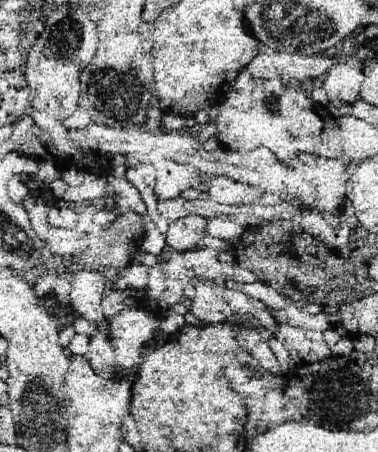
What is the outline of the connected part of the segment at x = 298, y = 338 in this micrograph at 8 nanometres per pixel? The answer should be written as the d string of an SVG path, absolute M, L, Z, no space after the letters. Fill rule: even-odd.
M277 324L271 336L283 344L285 352L295 362L317 362L329 354L327 344L323 342L321 334L315 330L303 330L303 328L293 328L287 324Z

